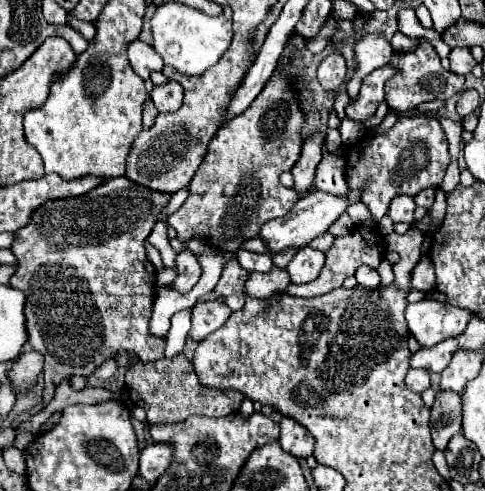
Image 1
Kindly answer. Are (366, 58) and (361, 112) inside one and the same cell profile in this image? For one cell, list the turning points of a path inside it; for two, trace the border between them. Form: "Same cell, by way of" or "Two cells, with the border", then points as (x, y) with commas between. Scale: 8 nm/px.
Two cells, with the border (350, 102), (354, 102), (358, 97), (362, 80), (369, 73), (379, 69), (379, 67), (390, 65)

